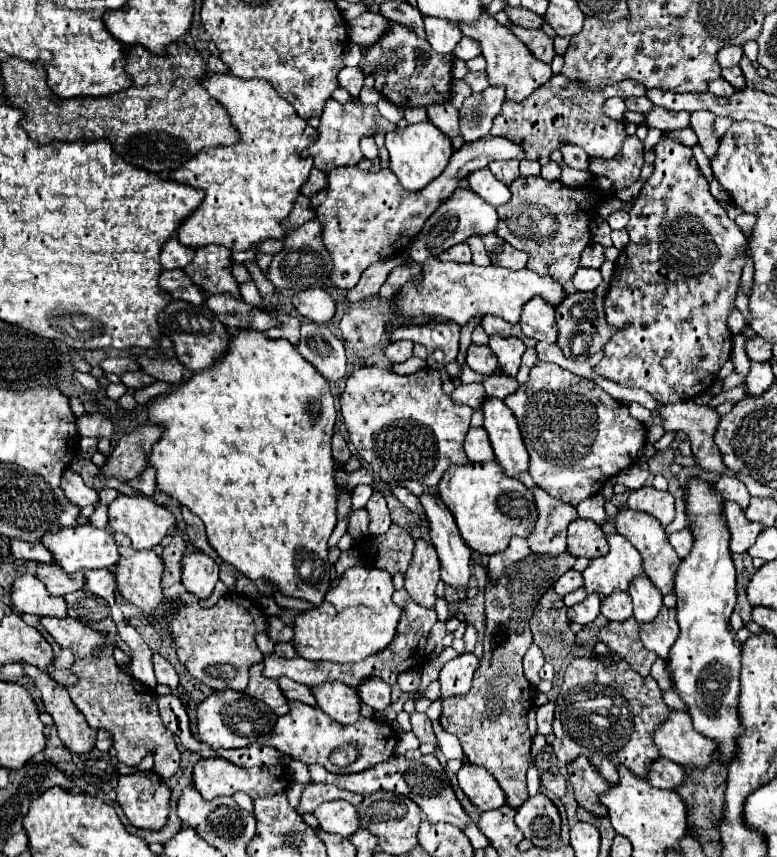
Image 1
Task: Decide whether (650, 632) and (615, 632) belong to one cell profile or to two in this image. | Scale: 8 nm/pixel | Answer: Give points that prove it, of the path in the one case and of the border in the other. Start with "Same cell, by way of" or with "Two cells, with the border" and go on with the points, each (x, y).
Two cells, with the border (640, 624), (640, 638), (643, 642), (643, 645), (645, 645), (645, 647), (649, 651), (653, 651), (653, 653), (656, 653), (658, 655), (658, 658)

